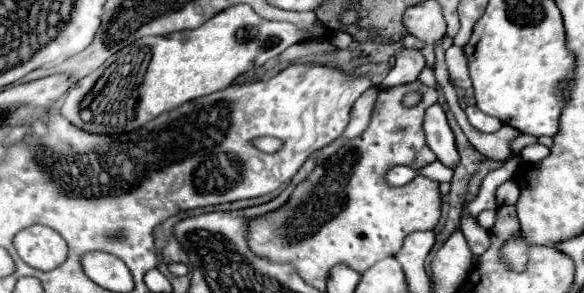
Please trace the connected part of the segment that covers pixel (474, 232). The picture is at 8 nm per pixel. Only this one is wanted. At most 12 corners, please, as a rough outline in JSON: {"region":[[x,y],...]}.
{"region":[[463,202],[461,230],[471,252],[481,256],[491,244],[489,232],[469,216]]}

